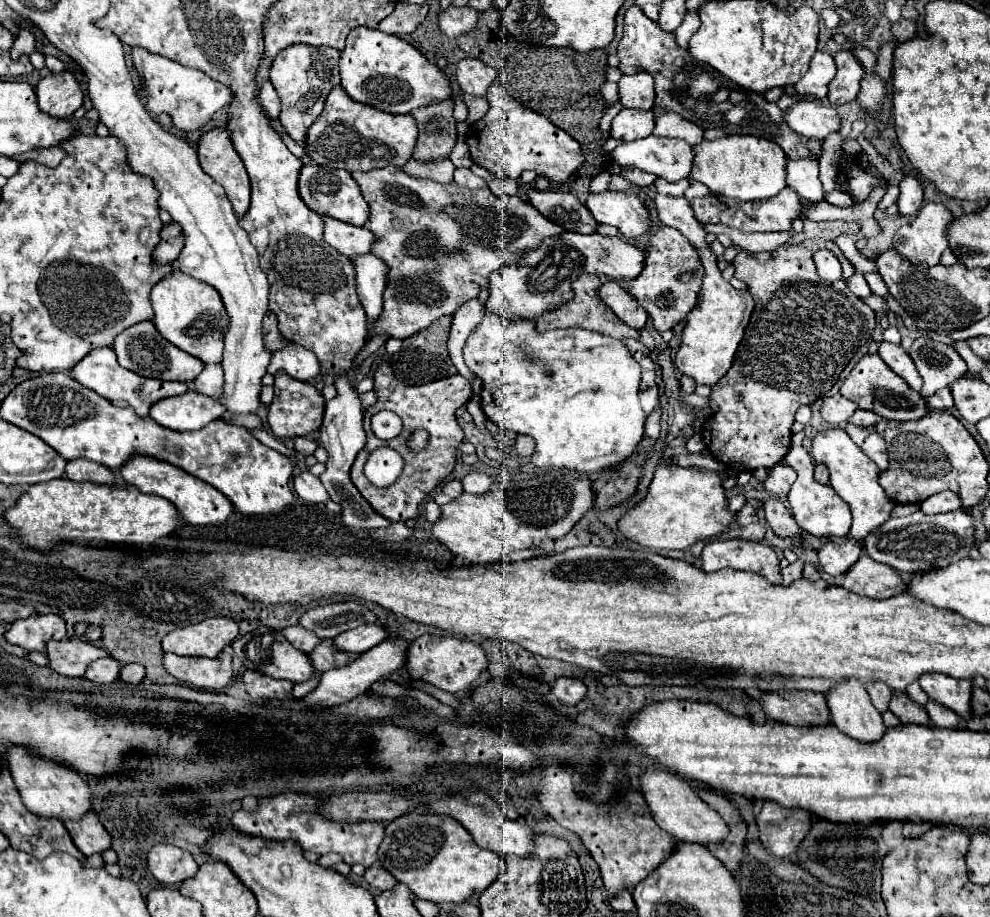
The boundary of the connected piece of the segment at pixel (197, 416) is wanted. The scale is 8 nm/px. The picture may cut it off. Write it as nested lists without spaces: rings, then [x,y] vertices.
[[[186,392],[182,396],[156,402],[150,408],[150,418],[174,432],[194,432],[216,420],[222,412],[224,406],[214,402],[214,398],[198,392]]]

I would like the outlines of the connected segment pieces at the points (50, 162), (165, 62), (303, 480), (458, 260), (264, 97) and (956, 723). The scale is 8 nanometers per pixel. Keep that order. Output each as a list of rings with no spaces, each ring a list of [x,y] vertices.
[[[56,146],[56,148],[50,148],[50,150],[34,150],[32,156],[30,154],[22,154],[20,158],[24,158],[24,160],[36,160],[36,162],[48,166],[48,168],[56,168],[62,162],[62,158],[66,158],[66,150],[62,150],[60,146]]]
[[[132,48],[130,58],[136,74],[140,76],[140,86],[146,92],[146,110],[152,116],[158,116],[158,114],[172,116],[174,126],[184,132],[194,132],[206,126],[214,112],[230,104],[232,94],[228,86],[222,86],[220,82],[212,80],[202,70],[182,66],[174,60],[150,54],[148,50],[142,50],[142,48]]]
[[[300,472],[296,478],[294,478],[294,490],[296,494],[304,500],[304,502],[310,502],[310,504],[324,504],[328,500],[328,492],[326,488],[322,486],[322,482],[312,476],[310,472]]]
[[[386,166],[386,168],[380,168],[380,170],[370,170],[370,172],[354,172],[352,178],[358,182],[360,190],[362,190],[362,196],[364,200],[368,202],[370,206],[370,216],[366,220],[366,228],[374,234],[374,238],[378,238],[378,242],[374,242],[374,250],[372,254],[378,256],[386,266],[388,266],[388,282],[386,282],[386,290],[384,290],[384,308],[382,308],[382,314],[372,322],[370,326],[370,334],[372,336],[380,336],[380,334],[386,334],[388,338],[398,338],[398,340],[404,340],[424,328],[428,328],[434,320],[438,320],[440,316],[446,316],[446,314],[452,314],[454,310],[458,310],[464,302],[468,302],[470,298],[478,298],[478,292],[482,288],[488,288],[488,280],[490,280],[490,274],[498,268],[502,268],[504,264],[508,264],[516,254],[528,250],[528,248],[536,248],[546,236],[556,236],[562,232],[562,228],[558,224],[552,224],[550,220],[546,220],[534,206],[530,206],[528,202],[524,202],[522,198],[518,196],[508,196],[508,198],[498,198],[494,196],[488,188],[478,188],[478,190],[470,190],[470,188],[464,188],[464,186],[458,186],[456,182],[450,182],[450,184],[440,184],[436,180],[428,180],[428,178],[414,178],[414,176],[408,176],[402,168],[398,166]]]
[[[270,80],[262,82],[260,92],[258,92],[258,100],[262,102],[262,106],[266,108],[266,112],[272,118],[278,118],[278,114],[280,114],[280,100],[278,100],[278,94],[276,94],[274,86],[270,84]]]
[[[928,702],[926,704],[926,712],[930,714],[930,720],[934,726],[938,728],[960,728],[960,718],[958,714],[954,714],[948,708],[942,708],[936,702]]]

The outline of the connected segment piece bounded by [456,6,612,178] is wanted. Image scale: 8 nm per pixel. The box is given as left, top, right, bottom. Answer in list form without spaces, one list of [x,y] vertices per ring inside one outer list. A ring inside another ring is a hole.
[[[488,8],[480,14],[478,18],[478,26],[470,32],[464,34],[462,38],[456,38],[456,44],[470,56],[470,58],[478,58],[490,66],[494,66],[496,70],[496,80],[504,86],[504,90],[520,104],[524,104],[526,108],[532,108],[534,112],[544,114],[550,122],[554,122],[558,128],[566,130],[570,136],[574,136],[584,152],[584,164],[580,166],[580,170],[576,172],[578,178],[594,178],[596,174],[604,172],[612,158],[610,154],[604,152],[604,142],[610,138],[610,132],[600,132],[598,124],[602,118],[602,110],[604,110],[604,96],[600,92],[602,84],[606,82],[606,64],[608,64],[608,54],[604,50],[592,50],[588,54],[574,54],[574,50],[558,50],[558,48],[536,48],[536,46],[522,46],[522,42],[518,44],[514,38],[510,38],[508,34],[504,34],[502,28],[502,18],[500,18],[500,10],[498,8]]]

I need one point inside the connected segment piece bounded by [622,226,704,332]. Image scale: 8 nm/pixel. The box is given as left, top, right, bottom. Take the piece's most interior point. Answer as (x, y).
(668, 287)

